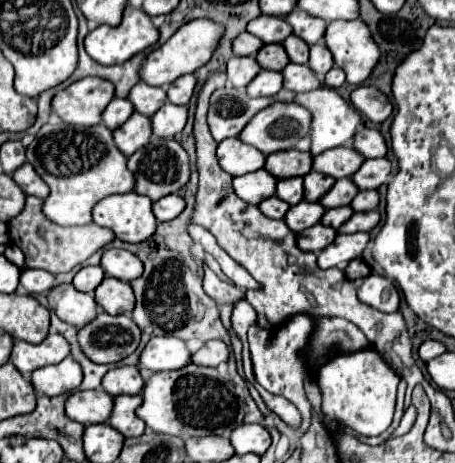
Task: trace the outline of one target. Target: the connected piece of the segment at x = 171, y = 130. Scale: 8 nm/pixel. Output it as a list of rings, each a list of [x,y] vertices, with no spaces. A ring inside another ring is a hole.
[[[165,103],[153,117],[151,127],[157,137],[175,137],[187,123],[187,107]]]

